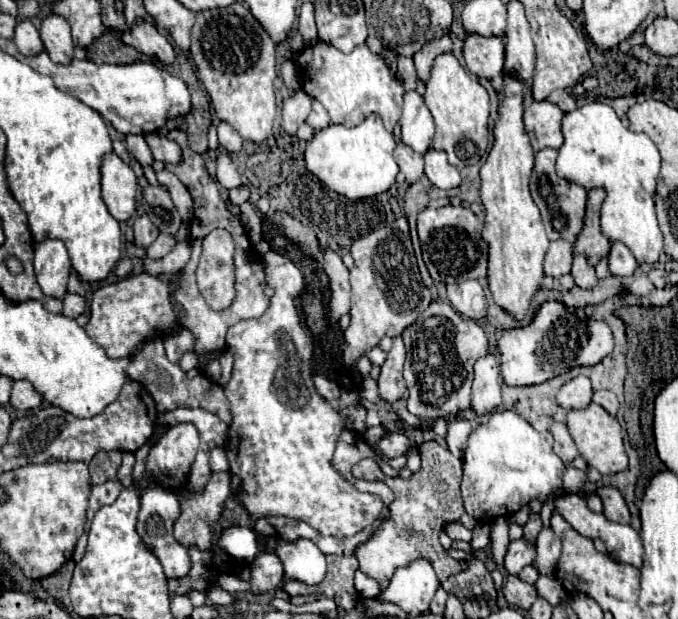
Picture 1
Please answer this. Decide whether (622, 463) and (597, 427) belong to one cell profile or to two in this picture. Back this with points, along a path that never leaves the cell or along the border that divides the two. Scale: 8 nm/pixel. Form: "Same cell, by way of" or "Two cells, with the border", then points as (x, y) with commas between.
Same cell, by way of (614, 443)

